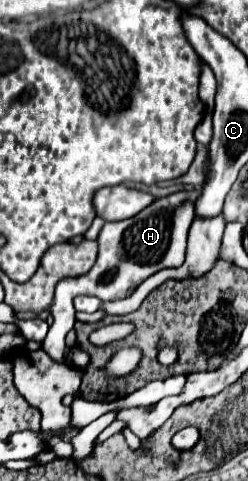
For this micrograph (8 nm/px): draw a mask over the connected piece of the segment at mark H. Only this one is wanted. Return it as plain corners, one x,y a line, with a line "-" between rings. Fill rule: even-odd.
203,185
193,191
177,191
167,197
155,199
151,207
145,207
139,215
115,223
105,223
99,233
99,257
97,263
91,267
89,273
79,275
75,279
61,279
55,289
55,303
51,305
53,325
43,341
43,351
55,359
63,361
67,355
65,335
73,329
76,322
75,309
93,313
99,309
101,301
115,301
127,297
143,279
149,275
165,269
165,267
179,267
185,259
185,245
187,245
187,231
195,217
195,199
199,199
199,191
-
77,295
93,295
93,297
77,297
-
73,303
75,303
75,308

